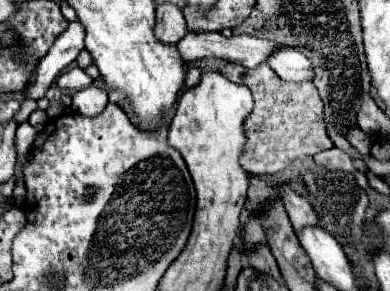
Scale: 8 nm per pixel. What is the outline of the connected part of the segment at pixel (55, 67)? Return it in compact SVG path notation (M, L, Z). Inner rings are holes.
M76 20L68 24L68 28L56 38L52 48L40 60L34 86L26 88L28 98L34 100L42 98L50 88L50 84L56 80L56 76L62 74L82 50L84 50L84 32L82 32L82 24Z

